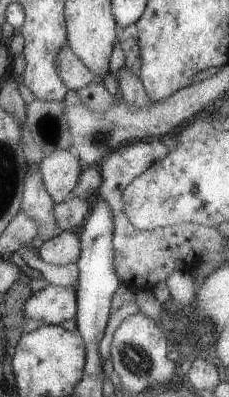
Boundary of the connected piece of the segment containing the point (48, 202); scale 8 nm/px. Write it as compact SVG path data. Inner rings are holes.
M38 163L29 164L24 176L20 211L30 216L38 226L38 233L32 240L33 249L37 249L43 241L59 234L52 211L53 203L54 200L45 190Z

